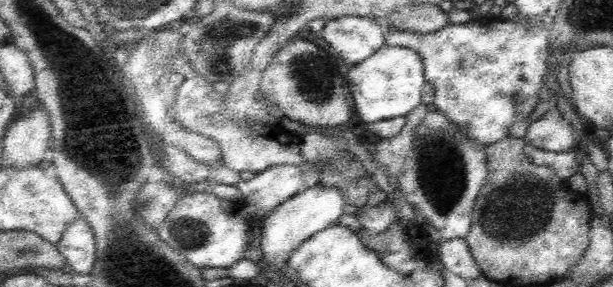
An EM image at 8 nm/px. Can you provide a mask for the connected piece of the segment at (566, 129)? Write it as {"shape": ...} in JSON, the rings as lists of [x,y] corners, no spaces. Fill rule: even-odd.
{"shape":[[[552,105],[540,119],[530,123],[524,139],[540,149],[563,152],[576,148],[580,130],[564,119],[557,106]]]}

